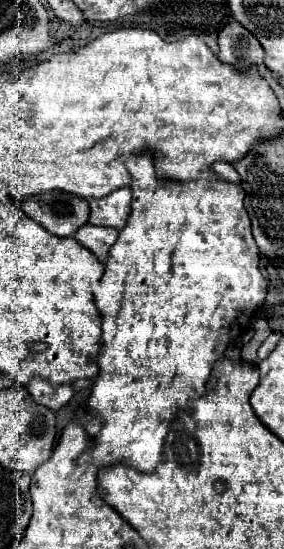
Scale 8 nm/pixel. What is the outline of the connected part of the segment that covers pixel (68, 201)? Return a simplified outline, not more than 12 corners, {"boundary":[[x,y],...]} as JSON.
{"boundary":[[46,192],[20,204],[54,236],[72,236],[88,222],[88,202]]}

